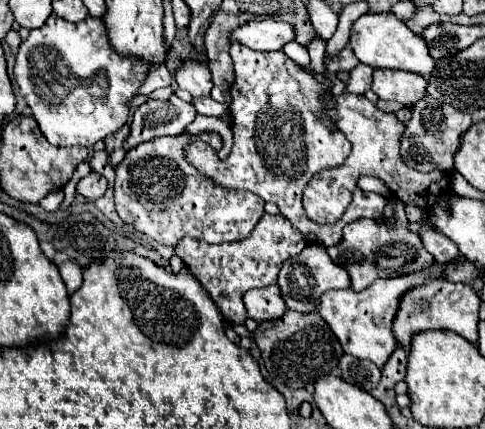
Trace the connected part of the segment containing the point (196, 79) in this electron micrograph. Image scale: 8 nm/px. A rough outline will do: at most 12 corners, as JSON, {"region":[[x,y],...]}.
{"region":[[185,61],[175,75],[193,97],[209,97],[209,67]]}

